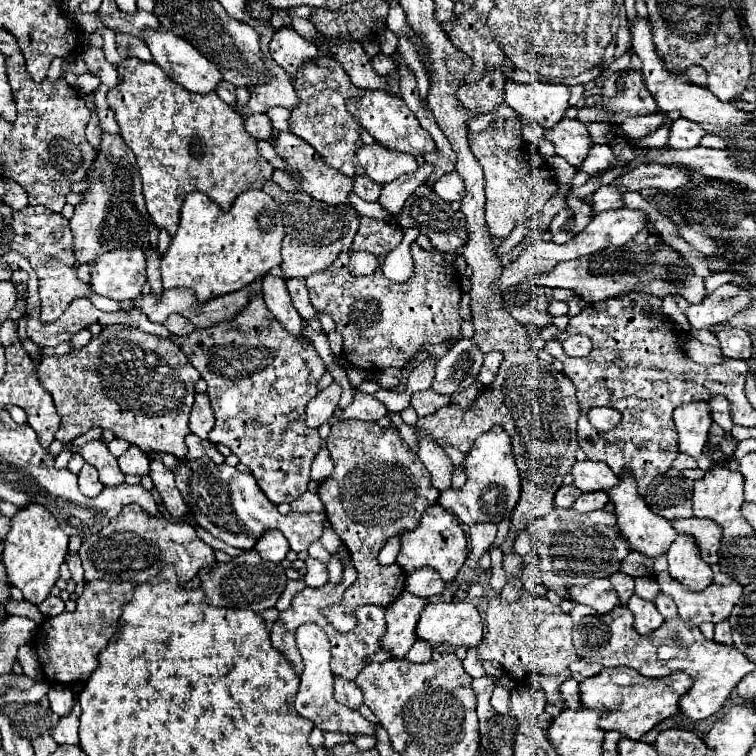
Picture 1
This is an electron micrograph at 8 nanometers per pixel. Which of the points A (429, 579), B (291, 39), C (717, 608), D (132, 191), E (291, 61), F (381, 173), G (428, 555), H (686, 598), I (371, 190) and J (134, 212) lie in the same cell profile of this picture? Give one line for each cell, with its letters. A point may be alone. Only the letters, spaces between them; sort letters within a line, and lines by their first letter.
A
B E
C H
D J
F
G
I

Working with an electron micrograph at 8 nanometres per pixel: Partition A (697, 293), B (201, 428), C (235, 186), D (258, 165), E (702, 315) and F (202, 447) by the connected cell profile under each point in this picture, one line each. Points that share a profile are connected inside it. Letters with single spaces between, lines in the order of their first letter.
A
B
C D
E
F

